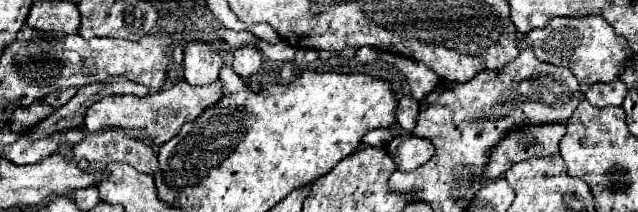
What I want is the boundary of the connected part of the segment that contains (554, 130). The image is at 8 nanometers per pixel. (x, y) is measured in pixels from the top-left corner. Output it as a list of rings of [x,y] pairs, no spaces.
[[[561,123],[531,125],[531,127],[521,127],[511,131],[489,155],[489,163],[485,167],[483,177],[499,179],[505,175],[505,171],[511,165],[519,161],[525,161],[529,157],[541,157],[541,155],[557,155],[559,141],[563,135],[565,135],[565,125]]]

